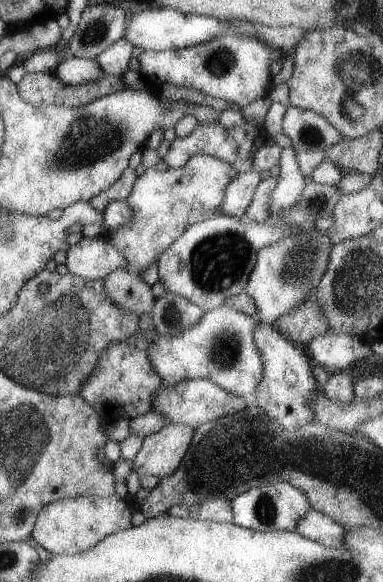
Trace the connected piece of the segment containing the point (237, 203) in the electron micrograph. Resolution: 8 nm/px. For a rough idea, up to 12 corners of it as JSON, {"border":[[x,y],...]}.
{"border":[[238,174],[225,189],[221,214],[242,217],[251,205],[260,174]]}

